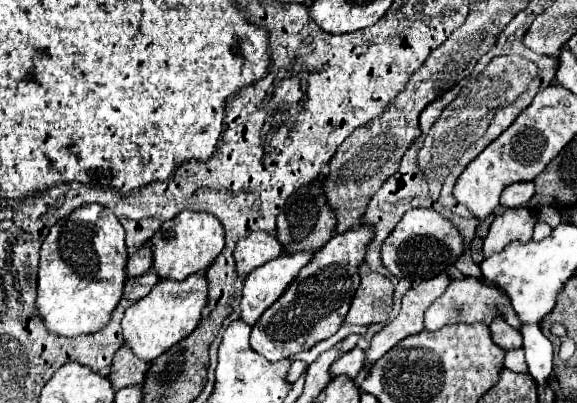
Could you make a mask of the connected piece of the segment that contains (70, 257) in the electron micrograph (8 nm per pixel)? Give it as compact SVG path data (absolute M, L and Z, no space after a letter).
M87 204L77 208L69 218L59 220L41 246L41 262L37 276L37 312L41 314L49 332L61 336L79 336L93 334L105 328L107 320L111 320L111 312L117 308L123 286L127 282L127 246L125 246L125 230L117 216L109 208L99 204Z

